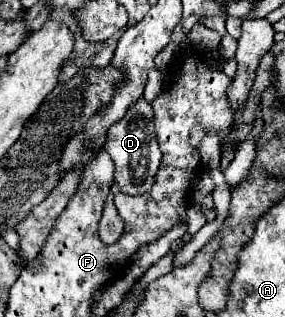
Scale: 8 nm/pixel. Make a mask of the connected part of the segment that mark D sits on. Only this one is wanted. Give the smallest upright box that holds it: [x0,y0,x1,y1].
[105,97,161,195]

